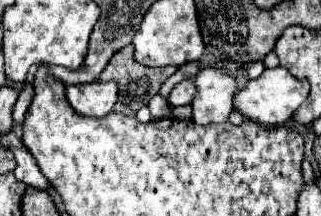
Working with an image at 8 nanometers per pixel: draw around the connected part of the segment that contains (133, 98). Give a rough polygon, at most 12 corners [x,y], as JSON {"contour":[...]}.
{"contour":[[118,50],[98,80],[118,84],[118,100],[136,112],[178,68],[134,62]]}

